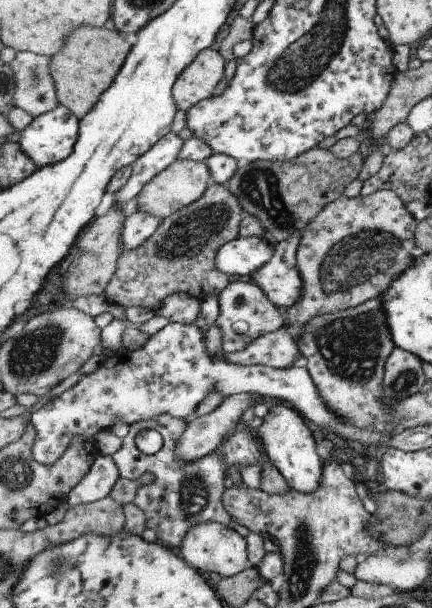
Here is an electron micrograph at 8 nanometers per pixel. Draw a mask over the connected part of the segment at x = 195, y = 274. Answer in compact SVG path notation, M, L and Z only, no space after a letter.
M212 182L197 202L166 218L147 243L122 252L117 272L107 285L105 298L109 304L124 308L142 306L154 312L175 291L185 291L202 299L215 293L219 298L230 282L229 275L219 270L216 258L219 249L239 238L244 213L240 198L229 186Z

